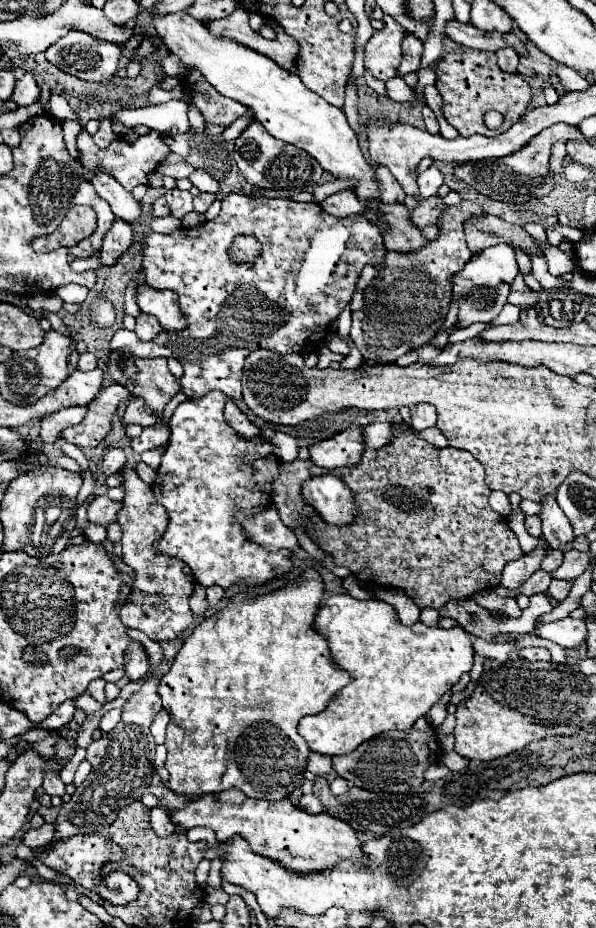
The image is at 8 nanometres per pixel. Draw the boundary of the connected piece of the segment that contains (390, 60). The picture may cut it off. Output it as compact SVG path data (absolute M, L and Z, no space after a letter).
M384 16L384 28L374 32L364 52L364 66L374 78L390 80L396 76L402 60L402 34L406 34L404 28L392 16Z

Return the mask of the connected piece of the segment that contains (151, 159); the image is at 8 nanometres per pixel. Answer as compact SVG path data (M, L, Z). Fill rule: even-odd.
M82 130L78 134L78 138L76 138L76 148L78 148L80 160L82 160L82 168L88 174L96 174L96 170L104 170L106 174L114 176L114 180L118 180L126 190L132 190L138 184L146 184L148 182L148 174L156 172L158 164L170 154L168 146L160 140L160 134L156 130L152 130L146 136L140 136L136 142L126 142L122 138L116 138L106 150L98 148L94 144L92 136L86 130Z

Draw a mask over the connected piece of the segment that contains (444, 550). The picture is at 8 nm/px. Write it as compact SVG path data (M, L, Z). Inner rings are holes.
M406 424L396 426L402 428L402 432L398 438L394 438L392 444L380 450L366 450L358 464L334 470L334 474L340 476L344 484L354 492L356 506L360 510L356 524L348 528L326 526L315 510L304 503L298 488L304 480L322 472L322 468L312 460L294 460L280 464L280 476L272 484L272 496L282 522L290 530L296 530L304 528L302 518L308 518L312 522L312 532L304 528L304 534L320 550L332 556L336 566L350 568L352 574L364 584L404 590L418 608L440 610L450 600L462 600L476 592L494 590L500 582L506 562L518 560L522 556L522 550L506 520L488 504L490 488L484 482L484 466L466 450L436 448L408 432Z

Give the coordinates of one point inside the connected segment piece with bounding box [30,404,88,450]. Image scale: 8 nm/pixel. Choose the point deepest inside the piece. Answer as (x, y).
(52, 426)

